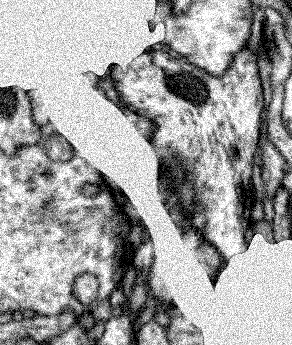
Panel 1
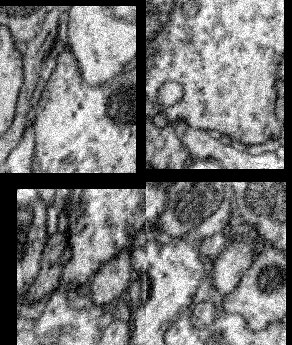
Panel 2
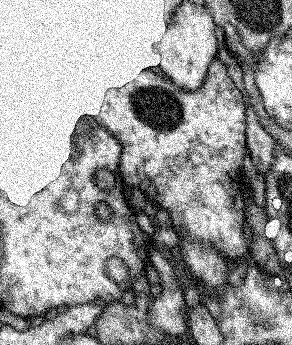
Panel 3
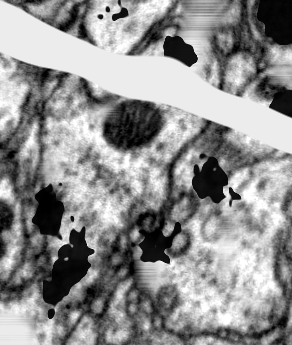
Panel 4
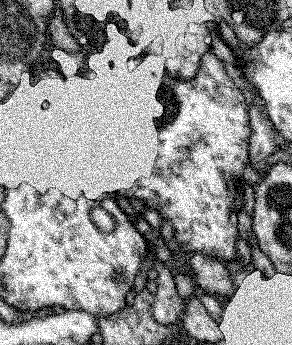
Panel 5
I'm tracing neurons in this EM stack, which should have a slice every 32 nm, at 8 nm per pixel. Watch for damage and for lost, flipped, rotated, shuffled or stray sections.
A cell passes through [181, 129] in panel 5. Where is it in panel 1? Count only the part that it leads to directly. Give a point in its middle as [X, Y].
[213, 132]

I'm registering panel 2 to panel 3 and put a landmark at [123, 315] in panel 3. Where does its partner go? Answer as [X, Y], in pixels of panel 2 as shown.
[161, 138]

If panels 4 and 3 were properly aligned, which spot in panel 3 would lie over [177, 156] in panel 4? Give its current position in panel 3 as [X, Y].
[115, 137]

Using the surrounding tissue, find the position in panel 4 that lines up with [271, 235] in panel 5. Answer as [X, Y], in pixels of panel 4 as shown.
[9, 251]

